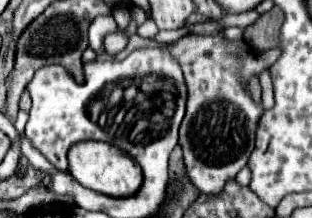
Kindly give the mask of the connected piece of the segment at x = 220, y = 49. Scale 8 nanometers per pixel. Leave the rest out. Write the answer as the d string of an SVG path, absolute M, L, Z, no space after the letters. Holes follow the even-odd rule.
M187 34L174 43L160 45L158 41L144 39L133 35L126 48L115 55L115 59L123 60L131 52L143 47L166 47L166 51L180 63L188 87L186 115L180 125L180 147L184 151L184 163L190 181L196 185L200 193L214 195L222 191L226 181L234 179L236 173L248 163L248 157L254 149L254 129L262 105L256 105L250 97L250 91L242 87L240 77L244 81L250 75L258 75L262 69L270 67L278 57L280 49L270 51L254 51L244 41L222 41L218 35ZM240 53L240 57L236 55Z

